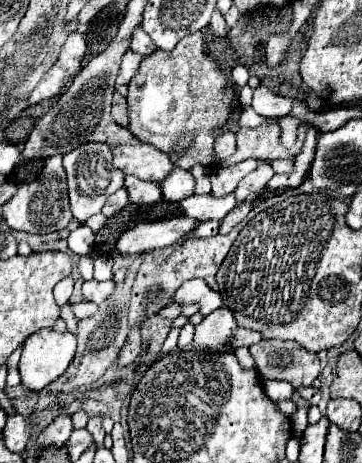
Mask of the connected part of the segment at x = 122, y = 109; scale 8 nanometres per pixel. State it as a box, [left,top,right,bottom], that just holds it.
[113,91,129,127]

